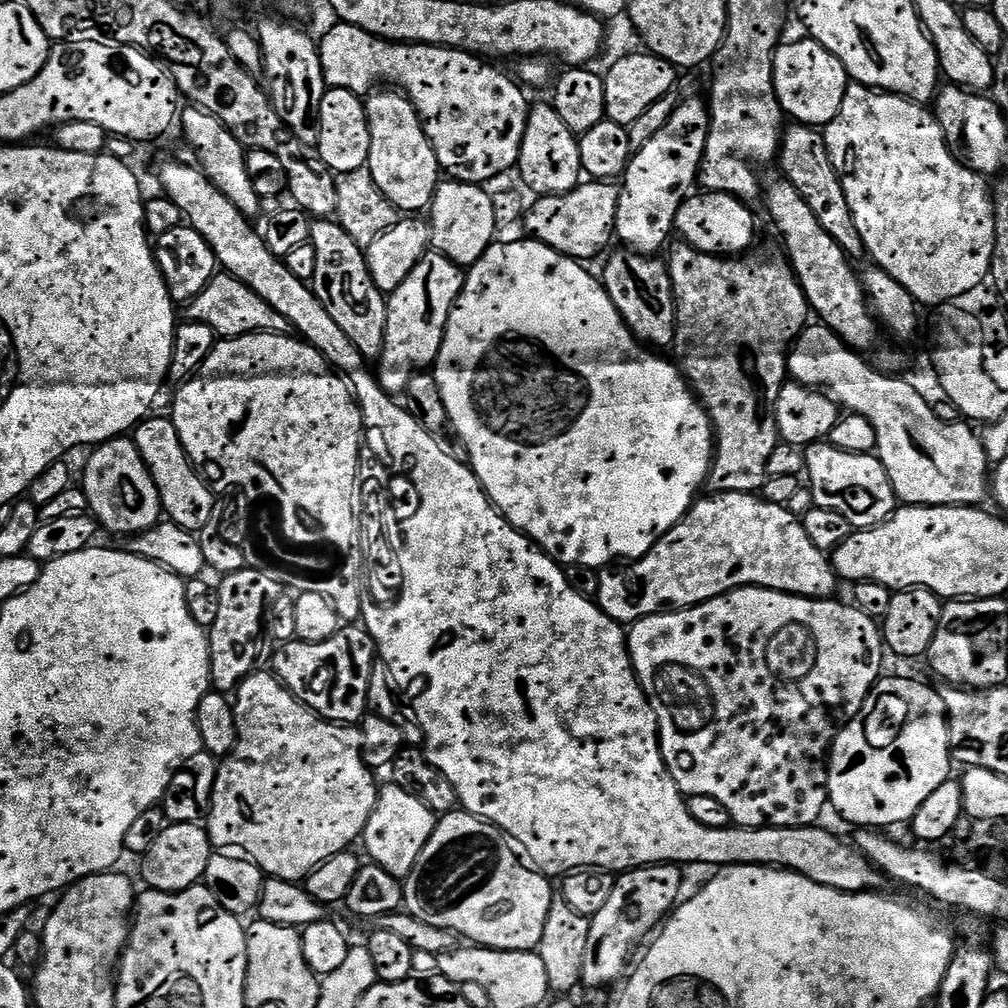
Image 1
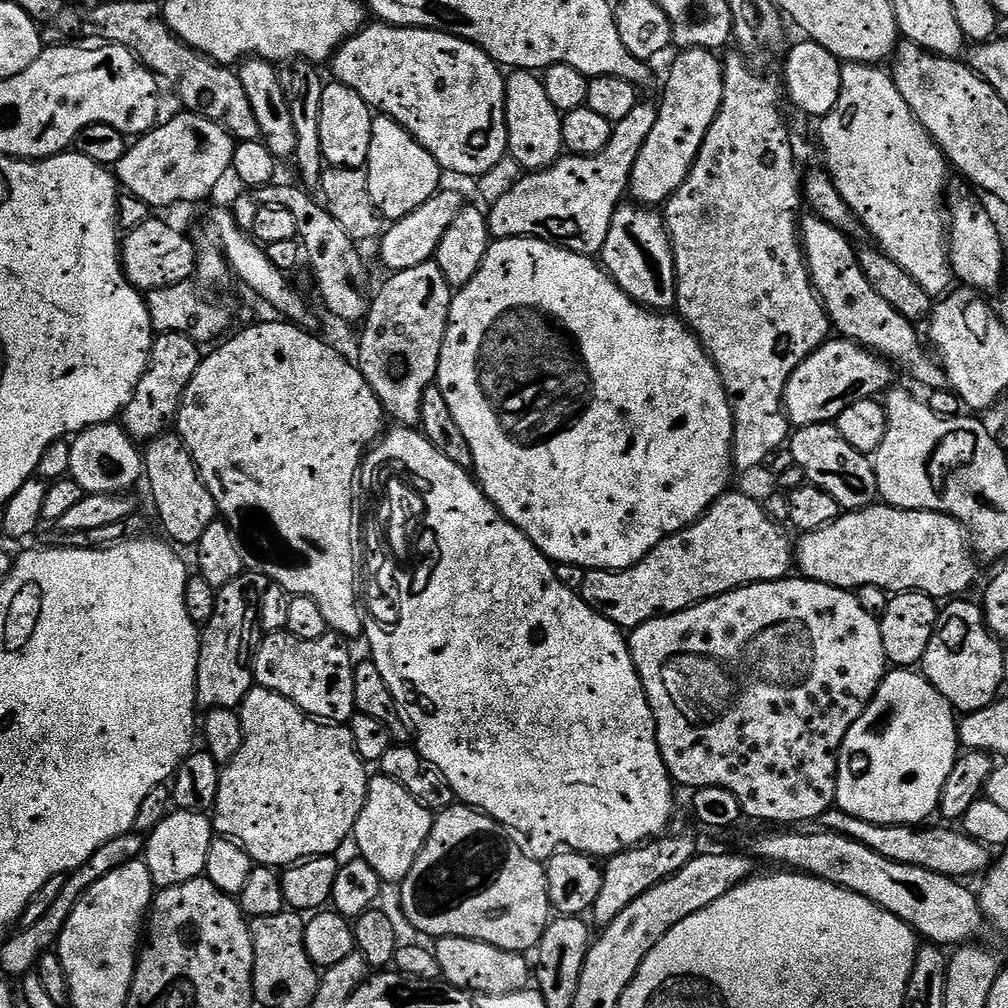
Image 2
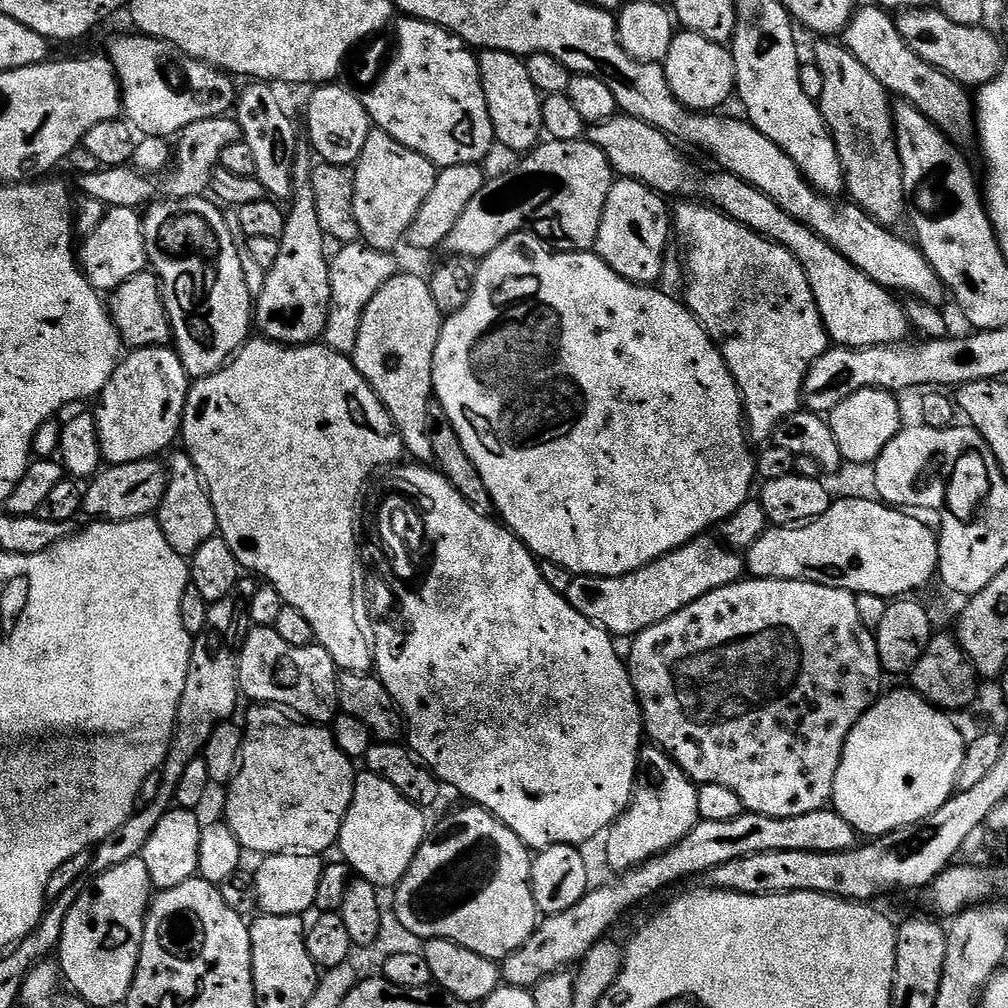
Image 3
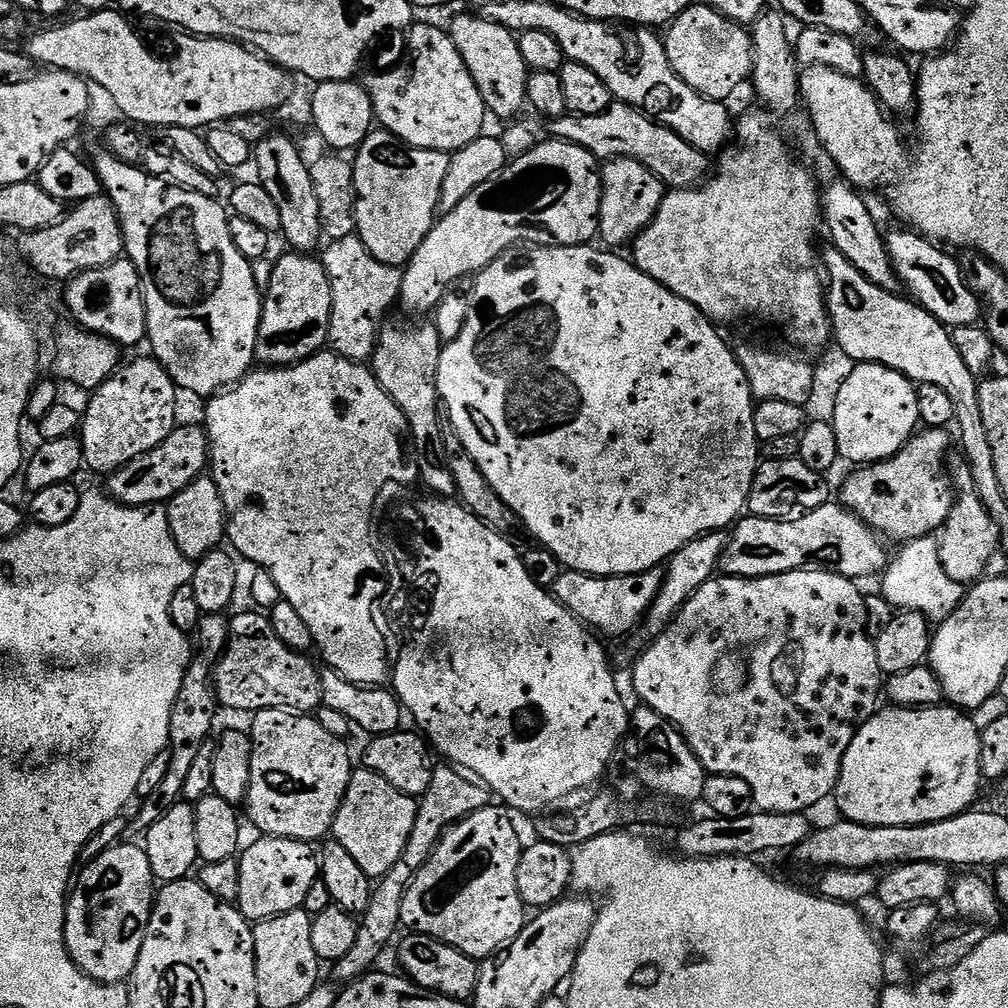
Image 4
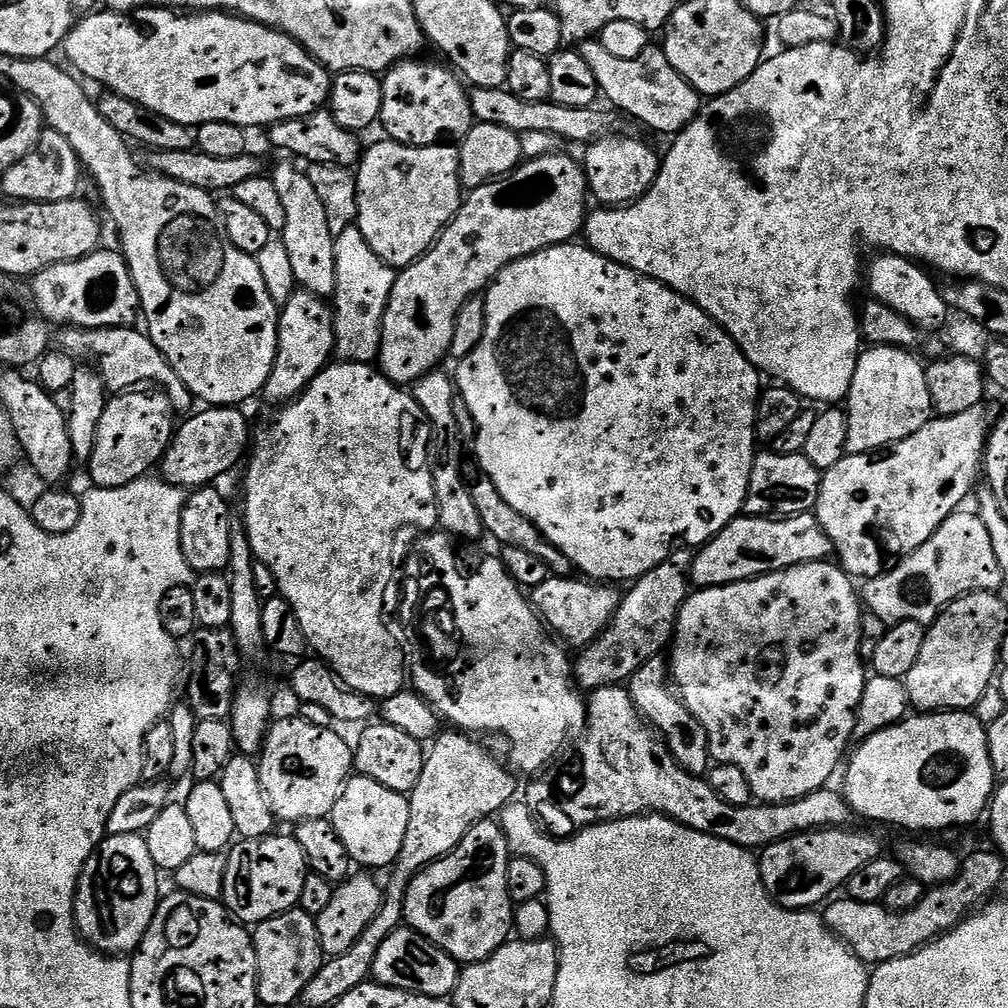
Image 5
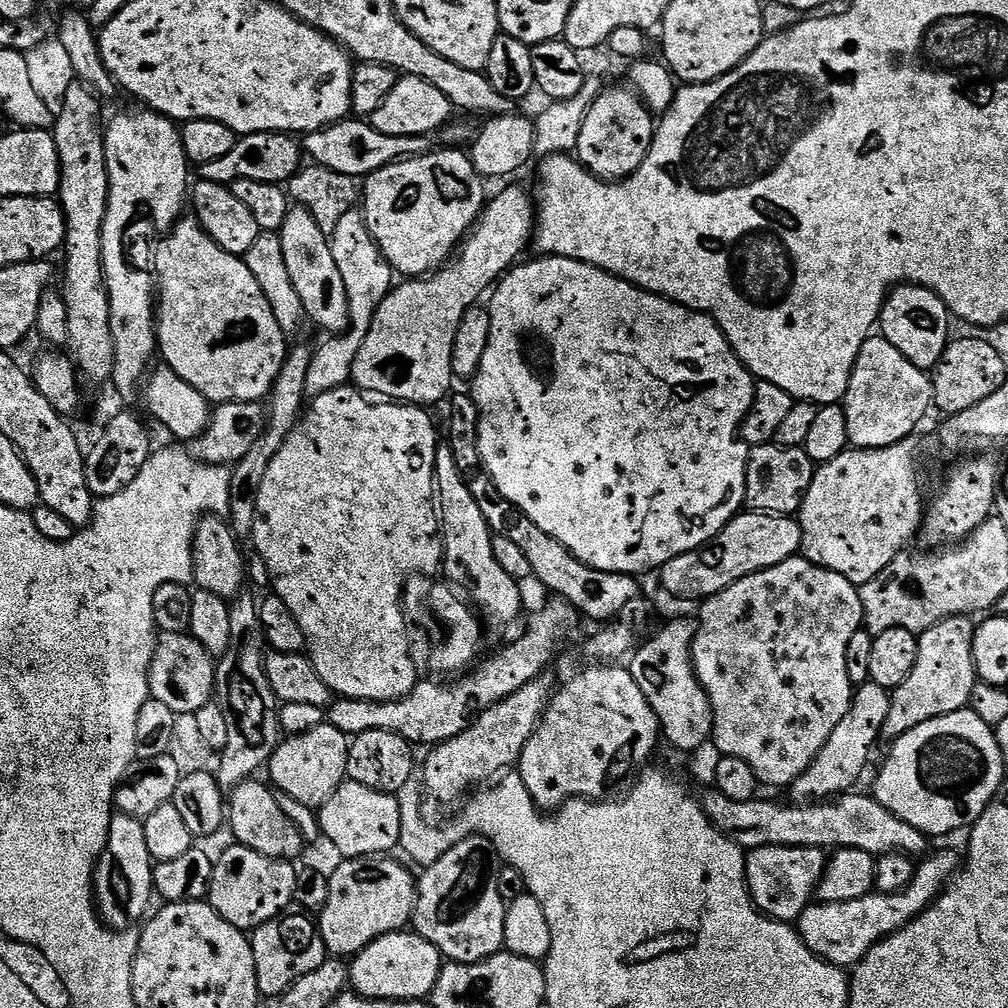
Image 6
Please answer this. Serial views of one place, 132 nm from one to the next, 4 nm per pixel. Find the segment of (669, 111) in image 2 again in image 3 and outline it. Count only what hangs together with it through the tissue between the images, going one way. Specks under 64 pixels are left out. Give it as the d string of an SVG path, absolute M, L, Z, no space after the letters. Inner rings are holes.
M677 31L662 67L673 96L693 112L708 114L719 109L716 107L726 103L736 87L736 67L731 51L698 32Z

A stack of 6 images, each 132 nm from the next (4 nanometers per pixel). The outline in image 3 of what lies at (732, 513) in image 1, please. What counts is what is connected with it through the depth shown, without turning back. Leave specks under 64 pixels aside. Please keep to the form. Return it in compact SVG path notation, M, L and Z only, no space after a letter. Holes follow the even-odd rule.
M708 534L697 536L690 543L624 576L576 576L566 593L570 606L601 628L608 629L613 637L635 637L650 626L678 614L707 592L734 584L745 575L745 557L710 537Z

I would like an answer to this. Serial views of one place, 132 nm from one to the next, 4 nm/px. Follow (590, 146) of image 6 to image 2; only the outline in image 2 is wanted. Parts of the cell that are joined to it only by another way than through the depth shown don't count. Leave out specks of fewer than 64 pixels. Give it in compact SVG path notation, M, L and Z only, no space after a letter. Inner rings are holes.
M635 202L621 203L610 222L610 234L606 234L602 264L616 285L631 298L635 304L650 308L661 314L676 308L676 267L672 253L672 239L668 237L668 225L659 211Z

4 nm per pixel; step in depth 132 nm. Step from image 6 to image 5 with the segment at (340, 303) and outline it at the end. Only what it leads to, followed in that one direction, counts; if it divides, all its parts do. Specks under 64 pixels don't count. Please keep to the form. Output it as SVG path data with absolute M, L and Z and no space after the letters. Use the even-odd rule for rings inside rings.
M280 164L270 172L274 190L278 190L282 206L286 209L286 226L282 233L282 241L286 253L290 256L291 269L297 285L303 291L315 296L332 298L336 295L336 259L334 258L336 242L330 234L329 224L326 223L326 210L314 191L314 182L310 182L308 173L303 167L292 164Z

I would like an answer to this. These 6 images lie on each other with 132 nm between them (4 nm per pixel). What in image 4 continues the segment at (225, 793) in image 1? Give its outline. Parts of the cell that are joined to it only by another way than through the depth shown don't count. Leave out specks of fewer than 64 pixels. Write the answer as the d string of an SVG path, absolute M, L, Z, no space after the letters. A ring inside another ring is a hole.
M267 708L255 713L251 720L252 757L246 809L248 808L253 826L260 831L257 833L281 836L287 840L323 841L332 831L336 811L344 801L354 771L352 756L347 748L349 745L334 734L322 730L320 723L308 714L293 714L282 708Z

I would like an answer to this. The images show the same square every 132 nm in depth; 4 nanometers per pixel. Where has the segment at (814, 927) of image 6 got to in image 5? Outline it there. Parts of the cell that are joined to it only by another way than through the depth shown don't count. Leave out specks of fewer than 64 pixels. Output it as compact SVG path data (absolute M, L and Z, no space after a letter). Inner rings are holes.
M991 851L972 852L969 856L965 855L960 875L936 888L927 889L922 902L918 902L918 906L910 910L899 913L885 908L883 903L867 904L851 898L833 899L823 909L824 925L863 964L875 966L890 962L894 958L909 956L911 952L917 952L923 944L929 944L937 936L944 935L951 928L957 928L963 920L972 915L974 910L979 909L985 901L997 895L996 887L1004 880L1006 860L999 851Z

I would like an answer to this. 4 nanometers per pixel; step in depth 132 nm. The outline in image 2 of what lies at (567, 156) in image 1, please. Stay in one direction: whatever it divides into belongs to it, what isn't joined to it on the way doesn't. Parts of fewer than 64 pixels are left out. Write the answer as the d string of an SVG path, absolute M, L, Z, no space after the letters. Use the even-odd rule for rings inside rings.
M516 70L505 79L506 90L506 126L508 127L508 156L517 160L524 170L528 172L541 172L560 159L564 152L562 142L562 114L550 102L546 94L543 79L532 70Z

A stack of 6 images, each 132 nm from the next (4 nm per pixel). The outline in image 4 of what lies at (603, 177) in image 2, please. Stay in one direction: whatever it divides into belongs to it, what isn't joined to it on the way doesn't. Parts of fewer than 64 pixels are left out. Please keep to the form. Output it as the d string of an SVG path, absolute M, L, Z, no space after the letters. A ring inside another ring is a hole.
M548 138L521 157L513 159L490 182L478 186L474 194L466 194L454 210L443 213L432 225L430 234L418 246L412 259L403 269L404 277L400 287L399 307L408 312L435 310L450 289L465 278L475 277L499 256L505 255L520 239L539 242L541 245L588 246L597 239L600 231L600 169L601 161L590 150L574 146L565 140Z

